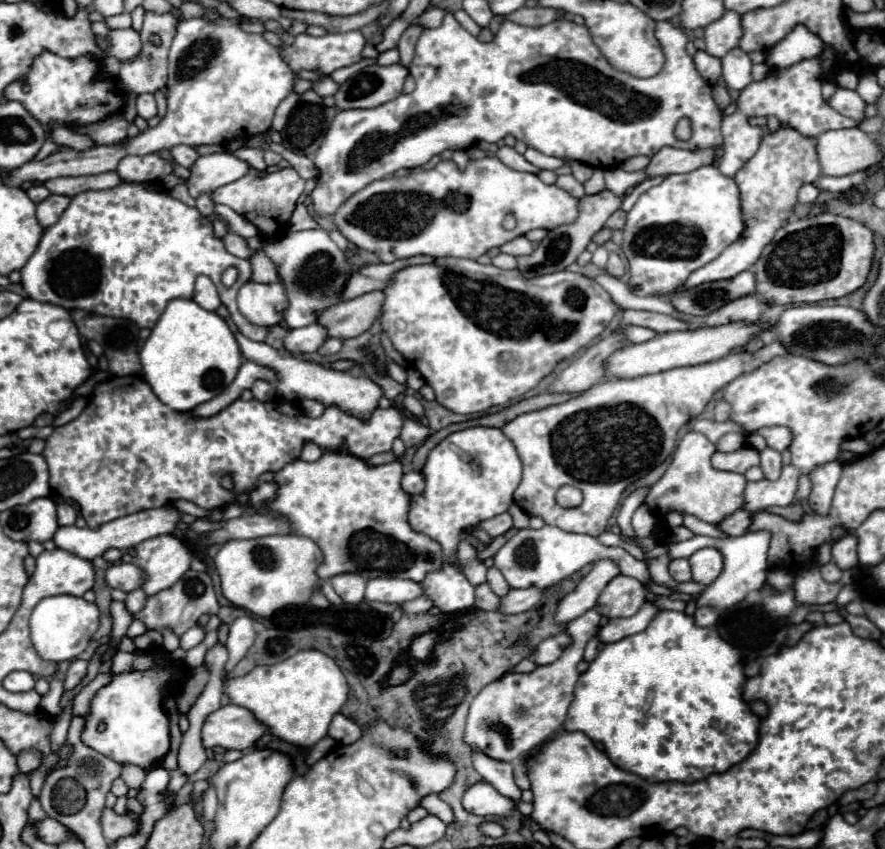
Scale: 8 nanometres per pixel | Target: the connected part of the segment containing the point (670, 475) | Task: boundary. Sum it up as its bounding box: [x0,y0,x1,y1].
[645,432,747,524]

